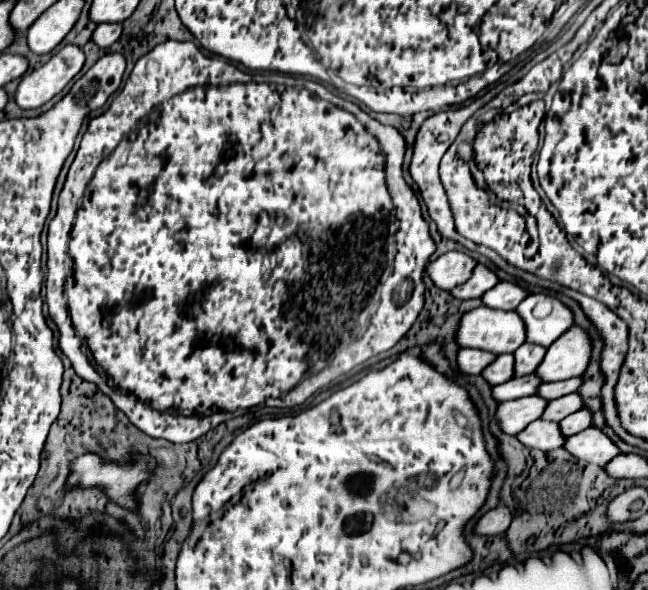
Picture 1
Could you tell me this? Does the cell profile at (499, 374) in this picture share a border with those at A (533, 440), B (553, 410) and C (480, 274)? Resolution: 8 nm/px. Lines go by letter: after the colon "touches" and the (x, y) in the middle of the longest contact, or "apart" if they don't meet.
A: apart
B: apart
C: apart

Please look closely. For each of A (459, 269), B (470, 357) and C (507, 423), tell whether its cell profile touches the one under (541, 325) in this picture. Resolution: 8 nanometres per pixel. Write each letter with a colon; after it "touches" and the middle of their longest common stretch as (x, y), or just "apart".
A: apart
B: apart
C: apart

